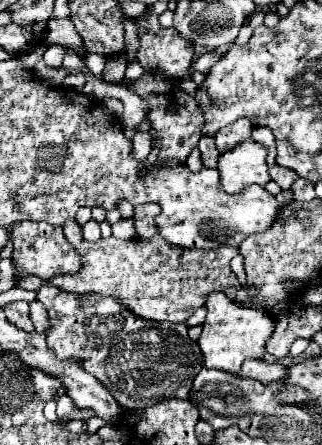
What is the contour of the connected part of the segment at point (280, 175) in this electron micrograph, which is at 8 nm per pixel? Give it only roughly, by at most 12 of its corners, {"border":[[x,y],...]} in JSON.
{"border":[[281,166],[269,168],[271,180],[283,190],[299,178]]}

